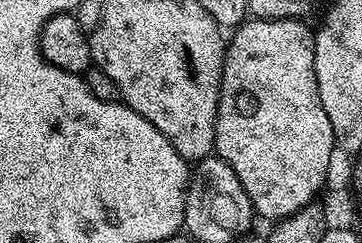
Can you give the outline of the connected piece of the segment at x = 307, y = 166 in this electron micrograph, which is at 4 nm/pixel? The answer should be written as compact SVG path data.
M248 18L234 29L229 43L225 48L223 57L223 77L221 78L221 92L219 93L219 105L217 106L217 122L215 123L215 152L228 166L237 174L245 194L249 194L249 202L255 208L256 217L278 222L285 217L293 215L297 210L304 208L306 204L312 203L315 196L323 188L327 180L327 171L331 168L331 155L337 152L333 127L330 126L329 117L321 104L318 94L317 74L314 72L314 42L315 33L312 25L303 24L302 19L292 18L289 20L263 20L260 18Z

